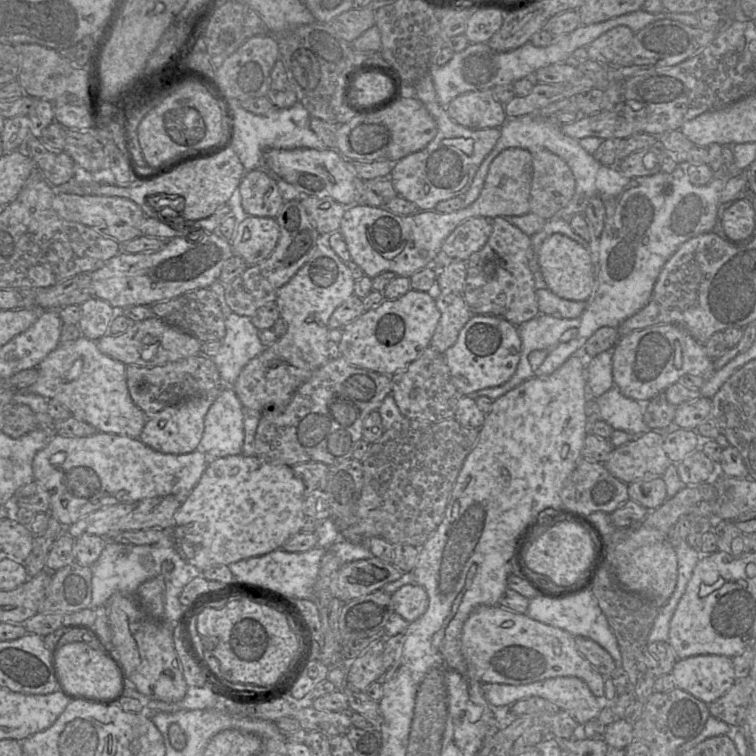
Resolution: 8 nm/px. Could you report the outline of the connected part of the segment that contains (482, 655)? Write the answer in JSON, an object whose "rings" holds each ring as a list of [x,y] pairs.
{"rings":[[[498,604],[477,607],[463,625],[461,653],[470,675],[479,682],[520,685],[559,676],[575,676],[582,679],[591,692],[603,701],[605,677],[579,653],[575,637],[561,628],[534,620],[526,613],[515,612]]]}

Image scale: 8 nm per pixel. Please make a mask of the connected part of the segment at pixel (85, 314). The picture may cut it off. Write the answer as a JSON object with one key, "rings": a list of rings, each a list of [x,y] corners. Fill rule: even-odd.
{"rings":[[[93,297],[81,305],[82,316],[78,324],[82,336],[97,341],[109,332],[117,311],[108,302]]]}

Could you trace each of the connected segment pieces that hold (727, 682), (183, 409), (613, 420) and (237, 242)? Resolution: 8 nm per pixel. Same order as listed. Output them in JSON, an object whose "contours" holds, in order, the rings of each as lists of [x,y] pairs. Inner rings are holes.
{"contours":[[[[714,654],[678,659],[671,674],[676,688],[706,704],[723,696],[736,680],[732,658]]],[[[221,383],[220,386],[213,388],[205,395],[166,407],[147,420],[139,439],[153,450],[164,454],[181,455],[198,450],[204,433],[206,414],[224,390],[224,386],[227,385]]],[[[617,387],[595,398],[595,404],[600,420],[607,422],[614,430],[633,436],[648,430],[643,419],[643,403],[624,396]]],[[[249,215],[237,225],[230,243],[234,255],[240,256],[251,266],[270,256],[279,235],[275,218]]]]}

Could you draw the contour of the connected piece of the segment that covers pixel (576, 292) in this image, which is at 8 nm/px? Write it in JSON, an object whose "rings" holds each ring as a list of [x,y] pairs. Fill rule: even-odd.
{"rings":[[[561,233],[549,236],[539,250],[539,265],[547,288],[557,296],[572,301],[588,301],[595,288],[596,272],[590,253]]]}

